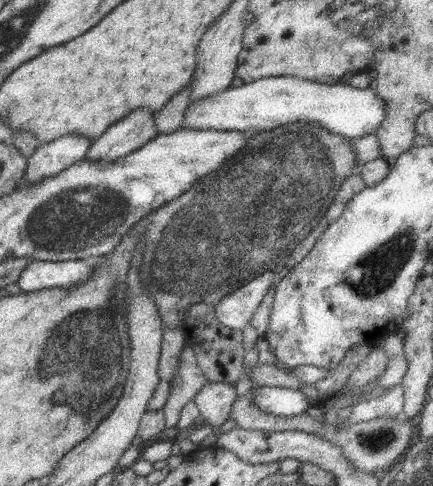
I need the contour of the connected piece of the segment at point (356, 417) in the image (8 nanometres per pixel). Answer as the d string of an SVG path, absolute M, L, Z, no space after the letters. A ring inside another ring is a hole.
M400 384L384 390L382 396L358 402L352 406L350 422L357 423L378 417L401 416L403 412L403 389Z

